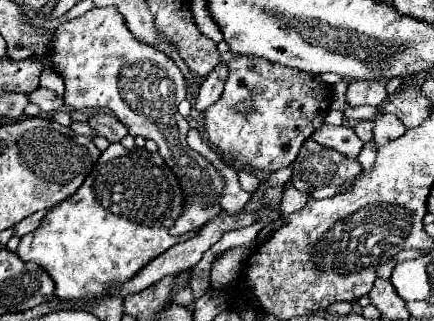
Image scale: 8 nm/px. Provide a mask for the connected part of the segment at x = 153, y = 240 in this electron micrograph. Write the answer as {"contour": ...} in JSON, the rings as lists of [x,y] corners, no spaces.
{"contour":[[[112,143],[96,161],[94,169],[82,183],[82,187],[68,199],[58,203],[48,211],[42,219],[42,225],[30,235],[22,237],[18,247],[18,257],[22,261],[36,261],[42,265],[56,283],[56,297],[70,301],[78,297],[98,295],[106,289],[112,289],[118,283],[128,281],[148,265],[154,257],[168,251],[172,245],[196,237],[198,231],[190,231],[188,235],[172,237],[168,229],[184,211],[184,193],[172,169],[164,163],[158,153],[150,153],[148,149],[126,149],[122,143]]]}

